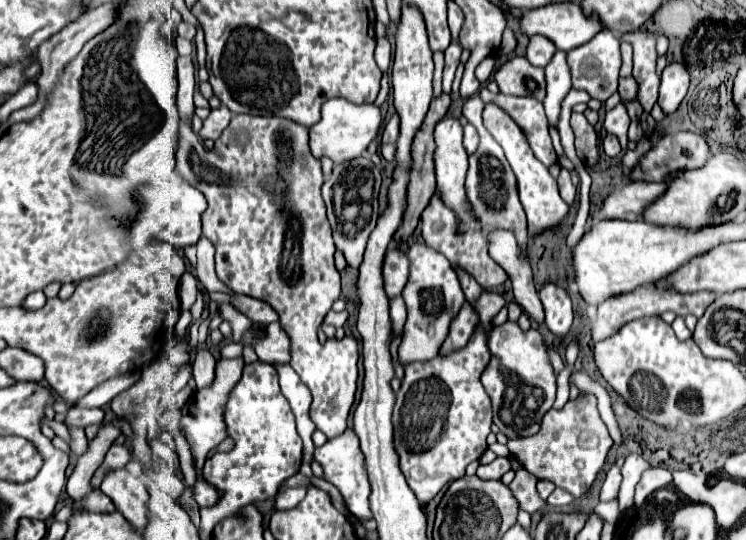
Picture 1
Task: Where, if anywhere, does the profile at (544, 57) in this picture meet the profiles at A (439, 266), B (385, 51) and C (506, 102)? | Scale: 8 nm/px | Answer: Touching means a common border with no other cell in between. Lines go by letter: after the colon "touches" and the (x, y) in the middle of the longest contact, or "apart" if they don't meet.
A: apart
B: apart
C: apart

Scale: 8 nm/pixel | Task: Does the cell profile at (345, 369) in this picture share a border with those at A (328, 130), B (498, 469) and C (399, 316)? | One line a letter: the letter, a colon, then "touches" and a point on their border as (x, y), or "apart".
A: touches (307, 147)
B: apart
C: apart

